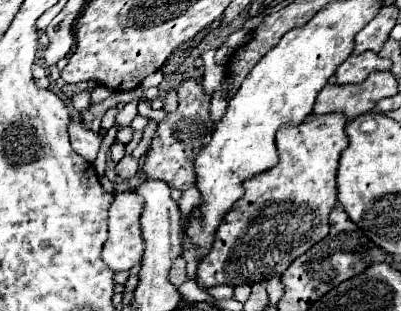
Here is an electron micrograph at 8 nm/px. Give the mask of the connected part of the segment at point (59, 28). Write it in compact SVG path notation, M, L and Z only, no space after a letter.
M52 21L46 29L50 37L50 47L44 49L44 63L46 65L56 65L60 59L64 59L72 45L74 45L74 27L76 21Z

